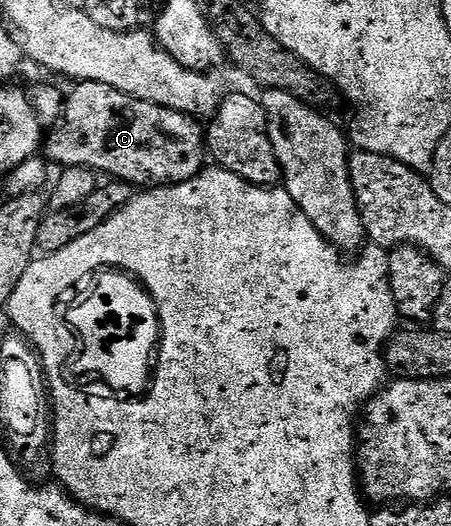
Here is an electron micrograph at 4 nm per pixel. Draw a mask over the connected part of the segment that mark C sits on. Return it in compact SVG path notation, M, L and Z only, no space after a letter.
M78 82L73 87L70 97L65 97L60 126L54 128L44 140L44 156L51 165L88 168L98 174L107 172L107 177L122 180L138 190L188 182L203 171L205 164L202 163L208 160L206 133L195 117L159 104L137 100L112 86L97 82Z

